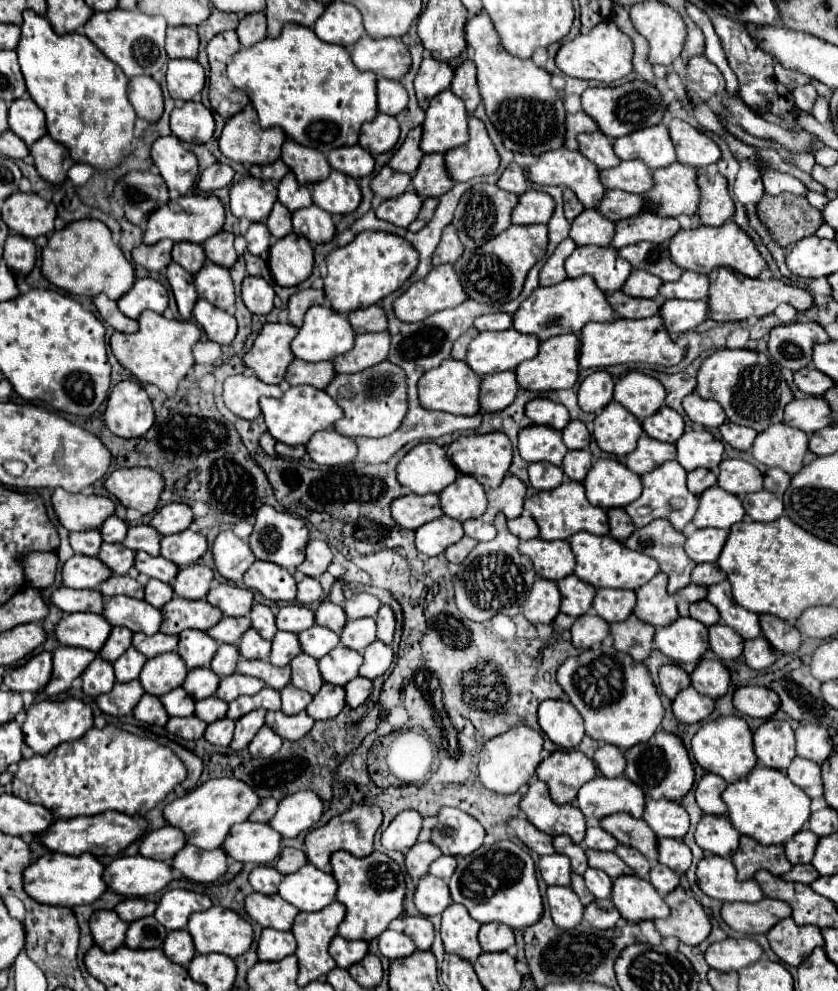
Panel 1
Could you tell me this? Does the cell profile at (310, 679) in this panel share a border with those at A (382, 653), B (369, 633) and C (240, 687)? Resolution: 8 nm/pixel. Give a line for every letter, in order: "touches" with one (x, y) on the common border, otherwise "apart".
A: apart
B: apart
C: apart

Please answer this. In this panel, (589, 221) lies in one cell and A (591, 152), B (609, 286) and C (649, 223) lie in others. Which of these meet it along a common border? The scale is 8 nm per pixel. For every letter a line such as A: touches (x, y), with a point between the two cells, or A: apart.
A: apart
B: touches (594, 245)
C: touches (613, 235)

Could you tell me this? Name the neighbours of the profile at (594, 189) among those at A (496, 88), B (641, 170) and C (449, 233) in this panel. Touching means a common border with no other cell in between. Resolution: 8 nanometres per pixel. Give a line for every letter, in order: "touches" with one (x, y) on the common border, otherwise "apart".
A: touches (550, 151)
B: touches (601, 180)
C: apart

